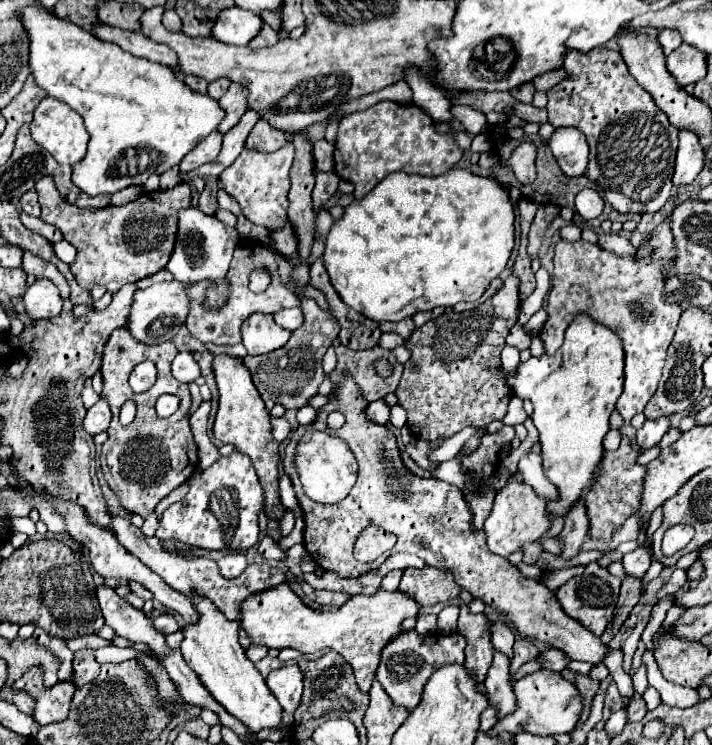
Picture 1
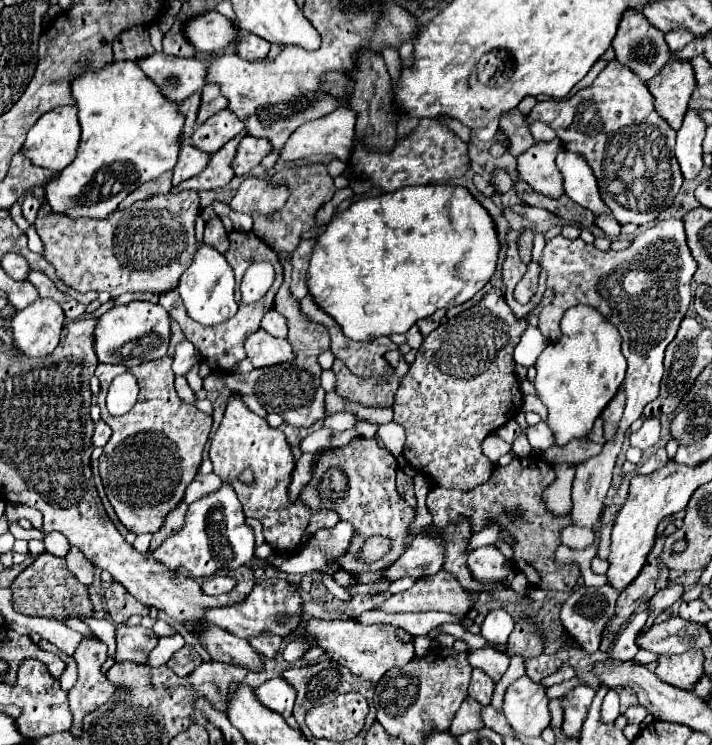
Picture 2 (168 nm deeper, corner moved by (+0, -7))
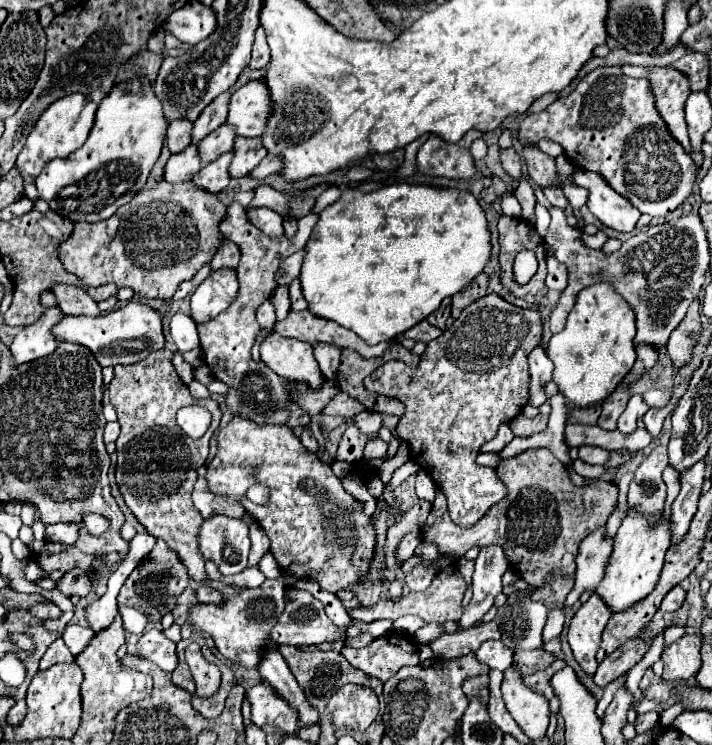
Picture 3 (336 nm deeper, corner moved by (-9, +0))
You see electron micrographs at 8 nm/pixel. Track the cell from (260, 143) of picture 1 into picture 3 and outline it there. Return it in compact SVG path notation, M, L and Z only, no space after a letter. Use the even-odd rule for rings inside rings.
M236 138L232 152L234 152L234 160L228 170L232 178L246 176L268 154L266 148L260 144L260 138Z

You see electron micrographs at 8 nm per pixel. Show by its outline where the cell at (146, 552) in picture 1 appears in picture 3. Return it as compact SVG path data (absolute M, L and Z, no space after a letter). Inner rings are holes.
M288 588L286 596L286 608L276 626L270 632L272 640L276 644L290 644L290 646L320 646L324 642L336 642L336 640L346 640L348 634L342 632L324 612L324 606L320 600L316 600L310 592L304 590L292 590Z

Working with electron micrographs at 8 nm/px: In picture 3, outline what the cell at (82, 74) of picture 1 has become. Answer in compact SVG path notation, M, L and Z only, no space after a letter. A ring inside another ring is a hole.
M138 77L118 83L118 86L114 86L112 92L100 102L94 128L90 130L90 136L84 142L84 146L72 152L70 156L56 158L44 166L42 174L36 178L40 196L48 202L50 210L72 222L100 222L110 218L120 206L128 204L136 196L136 192L146 184L146 178L162 150L166 128L168 122L164 122L160 100L156 100L153 86L147 78Z

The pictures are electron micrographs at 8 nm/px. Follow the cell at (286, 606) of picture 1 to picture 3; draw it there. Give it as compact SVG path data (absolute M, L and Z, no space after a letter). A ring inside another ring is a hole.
M386 634L376 638L370 646L360 650L342 650L342 656L358 670L368 674L370 678L378 678L382 682L390 680L402 666L416 666L418 662L417 644L401 634Z

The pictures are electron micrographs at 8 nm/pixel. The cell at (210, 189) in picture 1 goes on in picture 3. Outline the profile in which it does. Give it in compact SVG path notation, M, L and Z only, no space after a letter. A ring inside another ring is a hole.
M224 240L222 248L216 252L214 260L210 262L210 268L212 268L212 272L220 270L220 268L232 268L232 270L236 270L238 260L240 260L240 250L236 248L236 244L230 242L230 240Z

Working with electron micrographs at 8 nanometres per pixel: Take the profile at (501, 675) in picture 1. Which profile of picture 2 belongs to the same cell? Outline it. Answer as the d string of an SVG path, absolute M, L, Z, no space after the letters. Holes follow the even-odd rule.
M481 647L469 653L469 663L473 667L483 669L495 683L499 683L499 679L503 677L503 673L509 667L509 657L493 647Z

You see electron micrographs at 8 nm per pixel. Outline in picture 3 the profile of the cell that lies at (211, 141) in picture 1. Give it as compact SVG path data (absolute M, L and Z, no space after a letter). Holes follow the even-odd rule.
M188 146L184 152L170 156L170 160L164 166L164 180L170 184L188 182L200 168L202 164L196 146Z

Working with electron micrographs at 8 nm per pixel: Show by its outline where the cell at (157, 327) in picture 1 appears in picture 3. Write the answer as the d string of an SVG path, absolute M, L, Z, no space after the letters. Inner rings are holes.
M128 302L124 308L114 310L102 316L64 316L54 328L52 334L58 342L72 342L88 348L98 364L104 366L118 366L118 364L136 364L138 360L146 358L150 352L164 348L164 334L162 334L162 320L160 314L148 308L142 302Z

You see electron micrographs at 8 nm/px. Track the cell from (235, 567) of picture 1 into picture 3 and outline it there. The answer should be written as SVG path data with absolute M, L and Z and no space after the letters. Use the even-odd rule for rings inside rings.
M202 584L202 586L196 588L196 600L198 600L200 604L216 604L216 602L222 600L222 592L214 590L212 586Z

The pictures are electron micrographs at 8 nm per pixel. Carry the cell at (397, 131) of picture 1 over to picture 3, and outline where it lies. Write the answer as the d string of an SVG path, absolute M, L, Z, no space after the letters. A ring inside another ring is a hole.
M472 130L460 140L460 144L444 144L438 136L430 136L424 146L418 150L418 168L420 174L428 176L446 176L446 178L480 179L484 188L492 184L491 177L476 176L474 160L470 154L470 144L480 138L482 132Z

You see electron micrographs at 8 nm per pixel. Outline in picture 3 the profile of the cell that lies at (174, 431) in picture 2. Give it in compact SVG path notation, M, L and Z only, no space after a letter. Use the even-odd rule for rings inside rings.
M170 350L152 352L132 366L116 366L108 392L110 404L116 408L118 422L122 426L116 440L116 482L128 508L152 536L164 538L168 548L176 552L180 562L186 566L192 580L208 580L204 572L204 558L198 550L198 532L204 520L192 504L192 490L196 484L196 470L208 458L208 440L218 428L222 416L218 404L212 398L192 398L188 386L180 380L172 366ZM192 404L200 404L212 414L208 432L198 440L188 438L176 424L176 412L182 406Z

